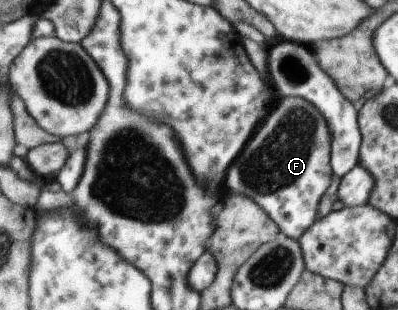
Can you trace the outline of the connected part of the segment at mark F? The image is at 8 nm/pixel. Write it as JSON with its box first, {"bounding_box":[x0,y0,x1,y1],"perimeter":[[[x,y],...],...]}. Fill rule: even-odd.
{"bounding_box":[224,97,334,240],"perimeter":[[[280,97],[270,117],[264,117],[260,129],[247,143],[248,149],[236,157],[236,165],[224,177],[226,187],[232,193],[250,197],[267,211],[279,233],[298,240],[319,219],[319,204],[334,177],[330,165],[330,128],[308,101]]]}

